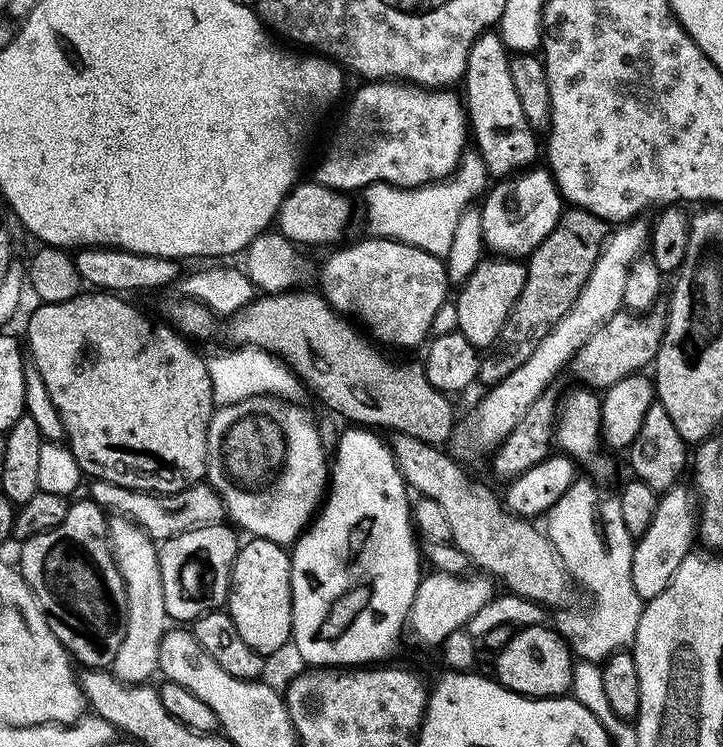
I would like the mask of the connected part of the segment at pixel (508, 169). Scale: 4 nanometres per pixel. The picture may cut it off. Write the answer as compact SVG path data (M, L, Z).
M499 31L483 32L473 42L462 87L470 136L474 141L475 151L484 159L489 173L496 178L507 178L533 167L537 163L538 136L533 132L530 122L526 122L526 114L522 114L522 102L518 98L518 90L514 90L514 78L510 78L510 52L505 48Z

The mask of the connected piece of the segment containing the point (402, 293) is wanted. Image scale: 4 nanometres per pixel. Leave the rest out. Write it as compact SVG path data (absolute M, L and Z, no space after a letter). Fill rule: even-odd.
M368 239L372 240L352 244L334 253L321 266L324 299L337 312L359 321L370 333L371 339L381 345L389 344L392 348L423 345L433 331L438 310L449 299L445 261L400 240Z

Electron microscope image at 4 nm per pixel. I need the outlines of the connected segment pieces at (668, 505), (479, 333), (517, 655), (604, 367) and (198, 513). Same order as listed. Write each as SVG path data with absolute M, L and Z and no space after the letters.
M684 486L671 488L656 501L654 522L650 522L650 530L642 534L633 543L632 561L630 562L630 578L634 578L634 590L638 590L641 600L647 602L658 598L666 586L670 586L670 578L674 578L674 570L678 570L678 562L693 551L694 541L698 536L698 520L694 515L694 496Z
M485 258L481 260L474 270L474 274L470 274L470 278L466 278L466 282L459 285L457 292L460 293L456 297L454 296L456 313L458 314L456 327L464 335L466 342L473 344L477 350L487 350L496 343L510 310L514 310L514 302L518 302L518 294L522 294L522 286L526 286L527 273L527 263L516 258Z
M547 623L532 624L529 628L513 631L510 642L501 648L496 660L495 679L511 692L517 692L520 696L529 698L560 698L571 689L572 666L574 657L572 649L568 647L568 641L556 631L555 627Z
M631 310L618 311L597 332L590 334L570 363L570 372L572 370L580 379L577 381L593 390L606 390L622 378L637 375L647 364L649 367L656 359L666 327L665 313L655 312L637 314Z
M92 480L90 486L90 499L109 513L128 517L157 542L169 540L192 528L201 528L204 524L219 524L226 516L222 498L207 482L189 484L186 490L177 492L139 492L105 480Z

